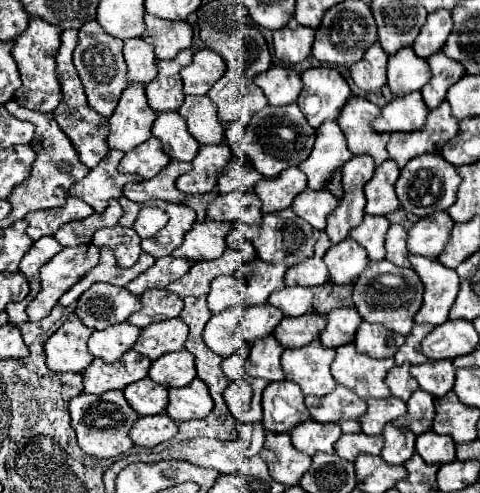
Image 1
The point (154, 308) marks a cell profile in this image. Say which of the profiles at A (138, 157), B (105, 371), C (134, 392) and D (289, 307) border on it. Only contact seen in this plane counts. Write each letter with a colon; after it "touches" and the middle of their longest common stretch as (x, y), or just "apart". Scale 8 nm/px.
A: apart
B: apart
C: apart
D: apart

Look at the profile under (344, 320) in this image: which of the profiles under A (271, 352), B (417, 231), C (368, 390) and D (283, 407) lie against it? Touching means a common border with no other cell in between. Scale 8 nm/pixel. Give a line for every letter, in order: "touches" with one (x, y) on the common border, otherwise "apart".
A: apart
B: apart
C: touches (343, 345)
D: apart

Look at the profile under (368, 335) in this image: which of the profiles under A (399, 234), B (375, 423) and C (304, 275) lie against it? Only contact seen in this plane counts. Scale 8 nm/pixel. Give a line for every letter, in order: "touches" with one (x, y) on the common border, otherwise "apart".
A: apart
B: apart
C: apart

